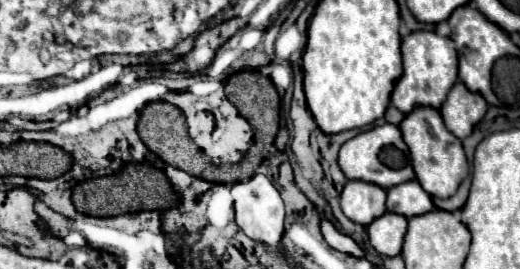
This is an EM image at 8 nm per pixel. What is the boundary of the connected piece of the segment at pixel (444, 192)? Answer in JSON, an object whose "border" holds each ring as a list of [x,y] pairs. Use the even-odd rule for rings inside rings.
{"border":[[[415,107],[399,125],[403,133],[403,141],[407,143],[411,151],[411,161],[415,169],[415,177],[421,183],[421,187],[431,195],[439,199],[447,199],[455,195],[459,183],[467,177],[469,165],[465,159],[465,151],[461,141],[445,127],[441,113],[431,107]]]}

